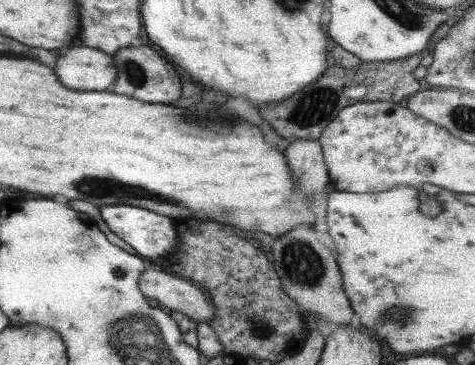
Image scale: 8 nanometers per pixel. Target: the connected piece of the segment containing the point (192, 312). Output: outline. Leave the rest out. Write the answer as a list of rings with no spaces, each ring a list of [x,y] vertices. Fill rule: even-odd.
[[[145,269],[139,276],[139,291],[146,299],[155,299],[162,309],[167,311],[176,311],[188,317],[196,325],[200,323],[208,324],[215,315],[214,304],[212,300],[204,296],[203,291],[197,286],[178,277],[170,277],[162,271],[154,271],[154,269]]]

